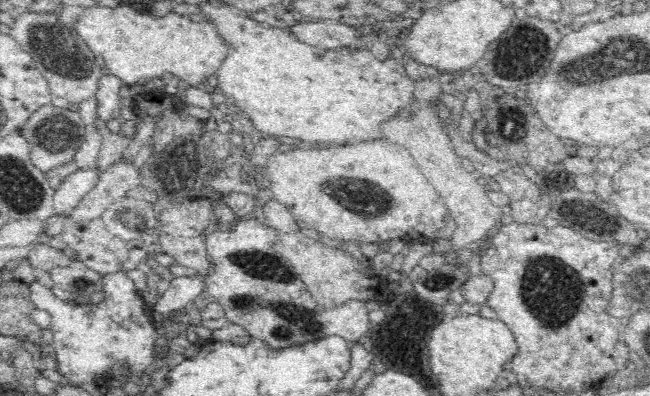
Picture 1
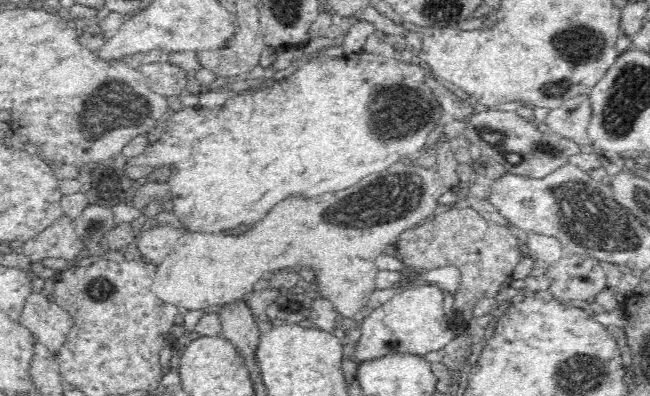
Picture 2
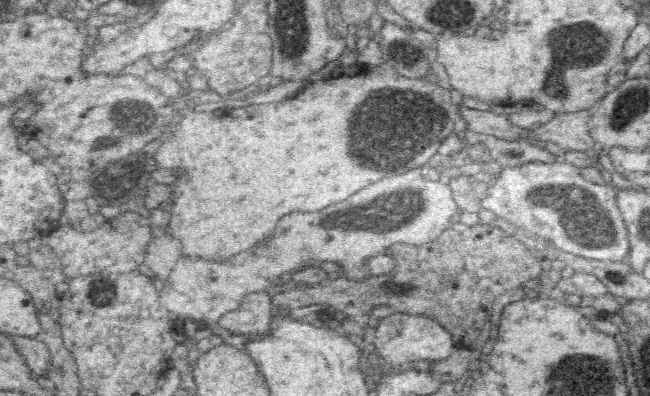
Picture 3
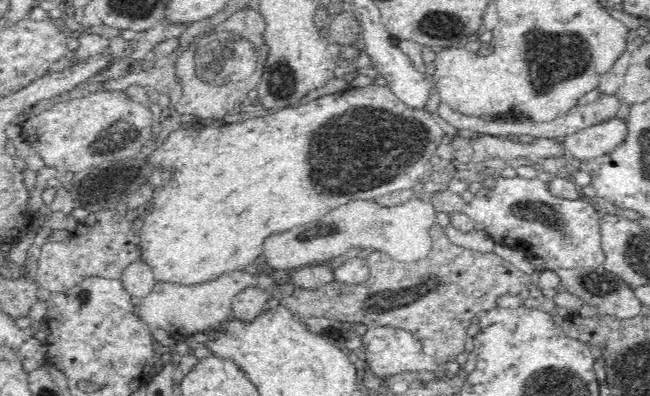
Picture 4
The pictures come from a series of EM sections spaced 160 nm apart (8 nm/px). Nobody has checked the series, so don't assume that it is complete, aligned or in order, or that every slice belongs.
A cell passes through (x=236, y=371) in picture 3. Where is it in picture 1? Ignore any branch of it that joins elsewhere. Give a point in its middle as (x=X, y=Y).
(x=467, y=353)

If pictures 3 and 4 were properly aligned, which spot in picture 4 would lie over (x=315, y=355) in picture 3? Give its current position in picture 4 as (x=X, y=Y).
(x=289, y=360)

